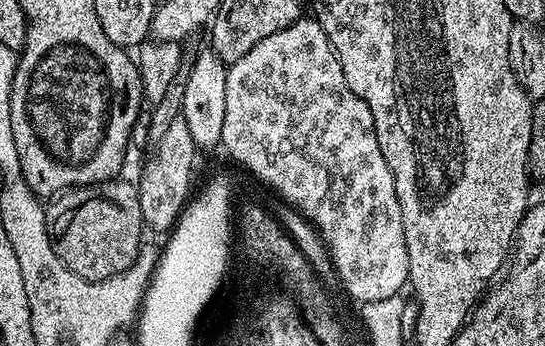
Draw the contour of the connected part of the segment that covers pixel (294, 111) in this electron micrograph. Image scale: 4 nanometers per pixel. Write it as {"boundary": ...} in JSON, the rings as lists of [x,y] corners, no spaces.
{"boundary":[[[299,18],[293,25],[273,33],[273,37],[265,37],[265,41],[253,45],[253,49],[249,49],[249,53],[245,53],[241,61],[228,66],[225,81],[225,125],[221,129],[221,137],[223,138],[222,150],[227,150],[249,174],[256,175],[263,183],[268,183],[287,202],[284,204],[290,205],[312,223],[323,239],[323,244],[327,246],[327,253],[331,256],[331,266],[335,268],[336,276],[340,280],[343,278],[343,287],[356,299],[356,304],[384,301],[387,297],[400,294],[403,291],[402,287],[408,286],[409,253],[405,249],[405,229],[401,221],[401,205],[397,201],[393,173],[377,145],[373,113],[369,105],[365,105],[365,101],[361,101],[361,97],[357,97],[353,89],[349,89],[345,81],[345,73],[339,64],[339,58],[335,56],[329,37],[325,29],[321,29],[318,19]]]}

